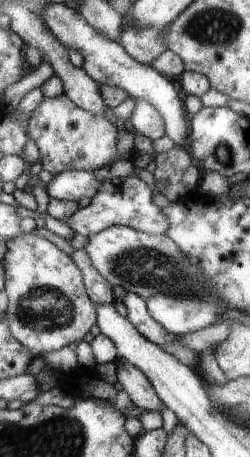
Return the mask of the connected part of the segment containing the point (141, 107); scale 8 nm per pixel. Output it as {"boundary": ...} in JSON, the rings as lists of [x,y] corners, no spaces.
{"boundary":[[[136,101],[128,126],[131,127],[133,132],[137,132],[153,141],[167,133],[163,117],[147,101]]]}

